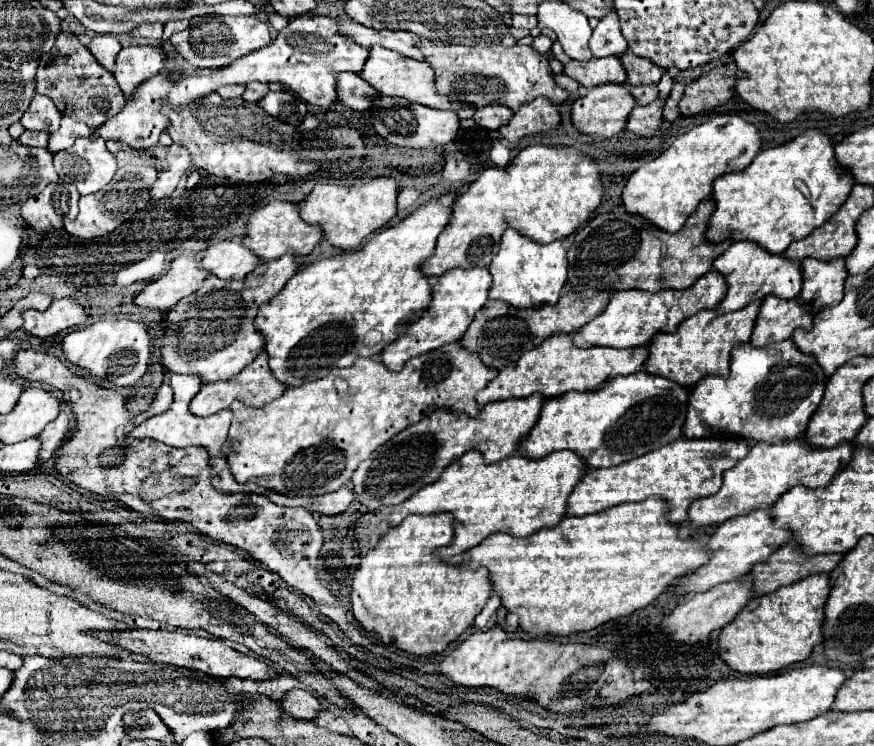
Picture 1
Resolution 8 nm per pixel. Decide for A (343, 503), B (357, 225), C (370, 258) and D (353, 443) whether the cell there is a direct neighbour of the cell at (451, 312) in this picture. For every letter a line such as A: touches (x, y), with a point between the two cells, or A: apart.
A: apart
B: apart
C: touches (413, 317)
D: touches (412, 357)

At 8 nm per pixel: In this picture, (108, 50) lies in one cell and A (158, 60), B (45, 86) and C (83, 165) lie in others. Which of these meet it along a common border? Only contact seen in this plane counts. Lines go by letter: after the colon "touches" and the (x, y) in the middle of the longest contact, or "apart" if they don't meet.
A: touches (115, 60)
B: touches (96, 60)
C: apart

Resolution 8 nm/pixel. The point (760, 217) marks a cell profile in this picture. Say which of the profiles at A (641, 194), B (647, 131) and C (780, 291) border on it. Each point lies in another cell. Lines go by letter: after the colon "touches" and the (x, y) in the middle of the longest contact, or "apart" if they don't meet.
A: touches (732, 171)
B: apart
C: touches (759, 246)

